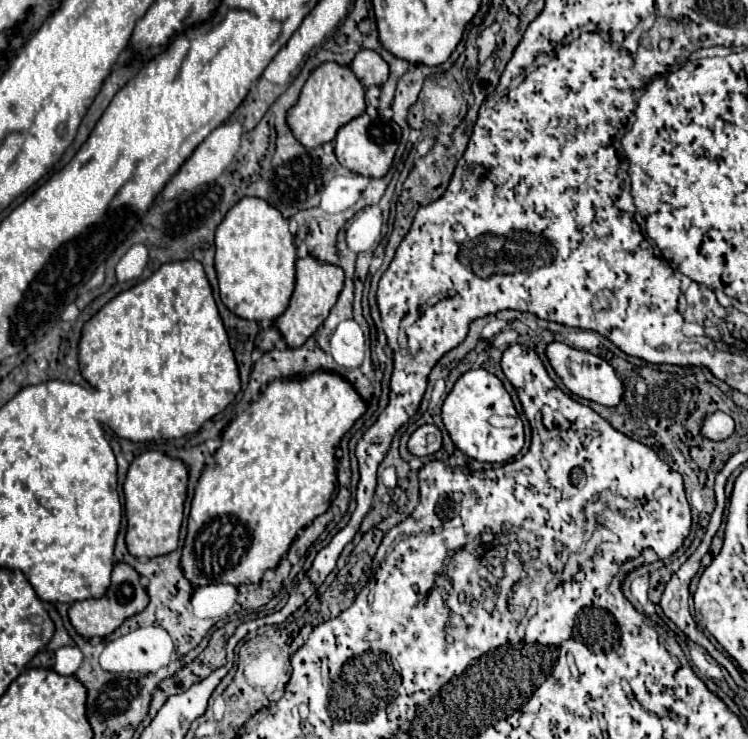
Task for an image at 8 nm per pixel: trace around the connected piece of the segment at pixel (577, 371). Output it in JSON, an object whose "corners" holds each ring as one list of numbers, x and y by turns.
{"corners":[[563,342,549,344,547,358,549,358,553,370,557,372,557,376,567,386,567,390,571,390,575,396,585,398,585,400,593,400,593,402,603,404,603,406,617,406,621,402,621,398,625,394,625,386,623,386,621,378,617,376,617,372,613,370,613,366,609,366,603,358,599,358,591,352,585,352,585,350,571,348]]}

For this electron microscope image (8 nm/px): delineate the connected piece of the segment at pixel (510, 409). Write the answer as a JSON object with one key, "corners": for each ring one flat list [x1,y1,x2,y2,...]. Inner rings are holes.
{"corners":[[471,368,453,386,443,402,443,424,453,444,469,458,479,462,507,462,515,458,525,444,525,430,519,412,503,382,485,368]]}

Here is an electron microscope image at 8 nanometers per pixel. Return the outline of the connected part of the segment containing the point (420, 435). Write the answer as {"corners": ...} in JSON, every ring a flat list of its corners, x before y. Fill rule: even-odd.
{"corners":[[425,424,417,428,409,438,409,452,415,456,435,454,443,444,441,430,435,424]]}

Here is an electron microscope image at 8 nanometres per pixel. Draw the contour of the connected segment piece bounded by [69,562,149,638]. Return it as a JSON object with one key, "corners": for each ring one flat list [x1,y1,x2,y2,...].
{"corners":[[119,562,113,568,113,576,111,576,111,588,107,590,107,594,99,600,83,600,83,602,73,602,69,608,69,620,75,626,75,630,83,636,83,638,93,638,93,636,109,636,113,630,117,630,129,616,135,616,139,612,143,612,149,604,149,594,147,588,141,584,141,574,125,564]]}

